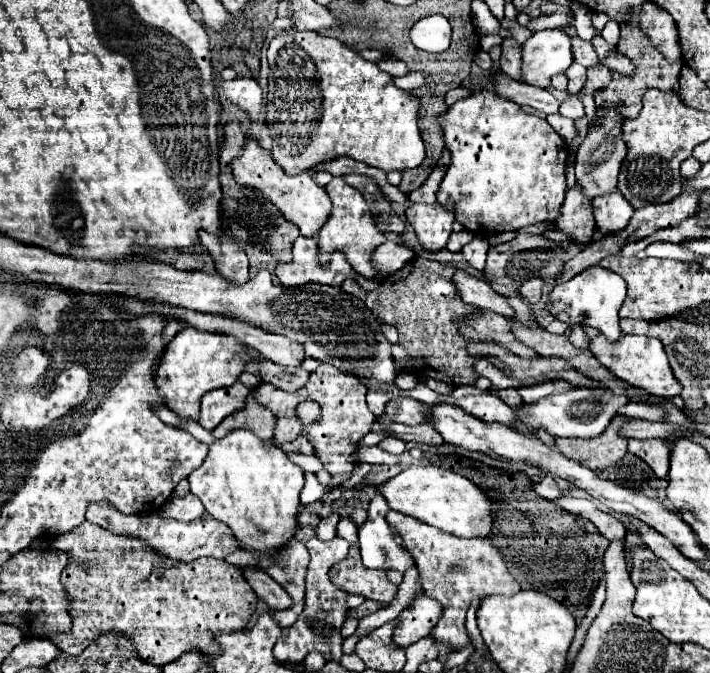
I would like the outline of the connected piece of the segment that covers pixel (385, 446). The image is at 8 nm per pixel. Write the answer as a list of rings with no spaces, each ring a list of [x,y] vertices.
[[[385,437],[377,447],[381,447],[383,451],[387,453],[393,453],[393,455],[401,455],[405,451],[405,441],[401,439],[395,439],[395,437]]]

